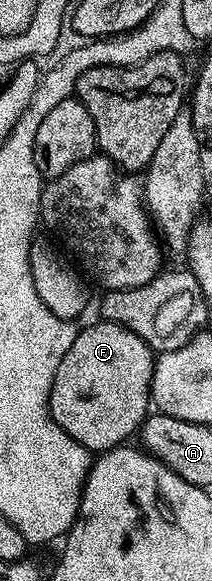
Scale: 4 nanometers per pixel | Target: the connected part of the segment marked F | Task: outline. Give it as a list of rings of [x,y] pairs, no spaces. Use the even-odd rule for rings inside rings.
[[[96,320],[96,325],[87,325],[78,330],[73,347],[65,351],[57,375],[53,375],[53,387],[49,395],[51,417],[77,443],[81,443],[92,454],[106,453],[118,445],[130,442],[148,417],[151,404],[151,376],[155,370],[156,354],[133,331],[112,321]]]

